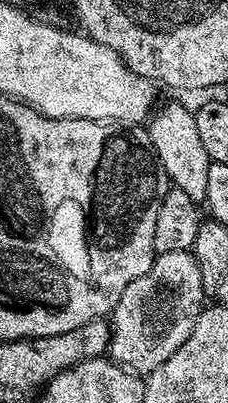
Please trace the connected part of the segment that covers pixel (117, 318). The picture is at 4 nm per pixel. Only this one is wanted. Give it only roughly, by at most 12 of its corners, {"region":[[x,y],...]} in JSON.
{"region":[[192,251],[157,255],[113,306],[108,358],[155,370],[206,303]]}

